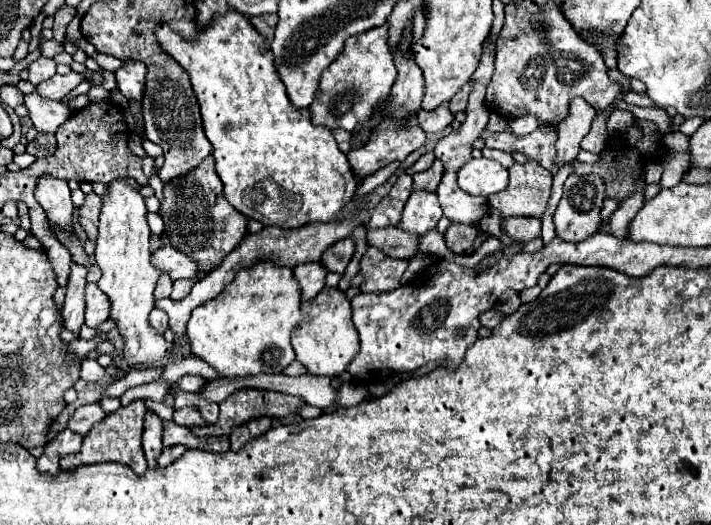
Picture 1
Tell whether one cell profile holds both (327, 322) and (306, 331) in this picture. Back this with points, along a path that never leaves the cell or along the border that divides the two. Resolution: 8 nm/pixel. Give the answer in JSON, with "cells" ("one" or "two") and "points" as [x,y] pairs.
{"cells":"one","points":[[318,329]]}

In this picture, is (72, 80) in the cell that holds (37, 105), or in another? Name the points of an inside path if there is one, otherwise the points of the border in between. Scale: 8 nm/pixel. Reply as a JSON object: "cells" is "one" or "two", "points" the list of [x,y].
{"cells":"two","points":[[36,89],[37,92],[39,92],[39,94],[43,96],[43,98],[61,101]]}

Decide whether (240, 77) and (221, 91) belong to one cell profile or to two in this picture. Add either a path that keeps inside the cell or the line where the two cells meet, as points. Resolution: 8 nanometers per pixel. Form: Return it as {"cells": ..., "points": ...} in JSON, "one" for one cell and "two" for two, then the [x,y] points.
{"cells":"one","points":[[229,86]]}

